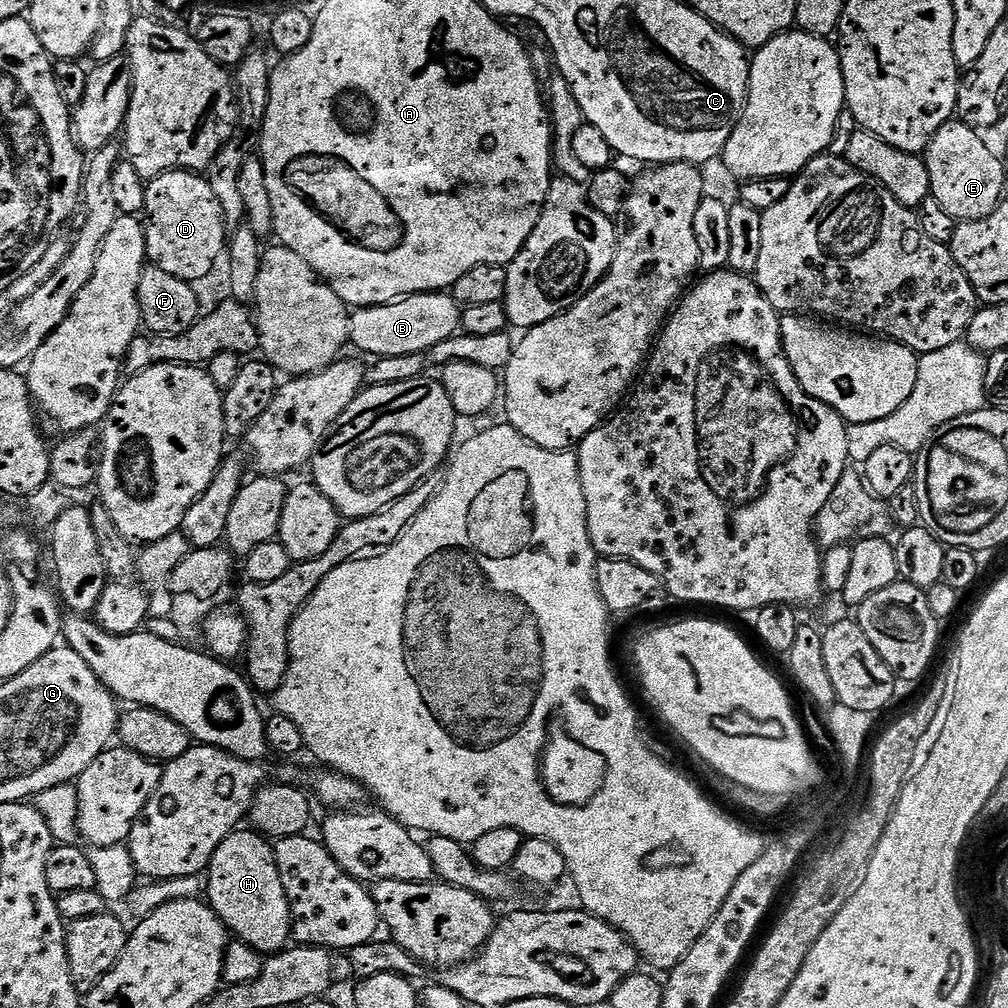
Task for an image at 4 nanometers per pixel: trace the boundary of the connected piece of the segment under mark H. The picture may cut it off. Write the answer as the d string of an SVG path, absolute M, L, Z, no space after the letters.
M255 830L244 831L232 832L214 850L206 869L206 900L235 939L252 944L262 954L275 954L293 935L292 906L278 874L273 845Z

